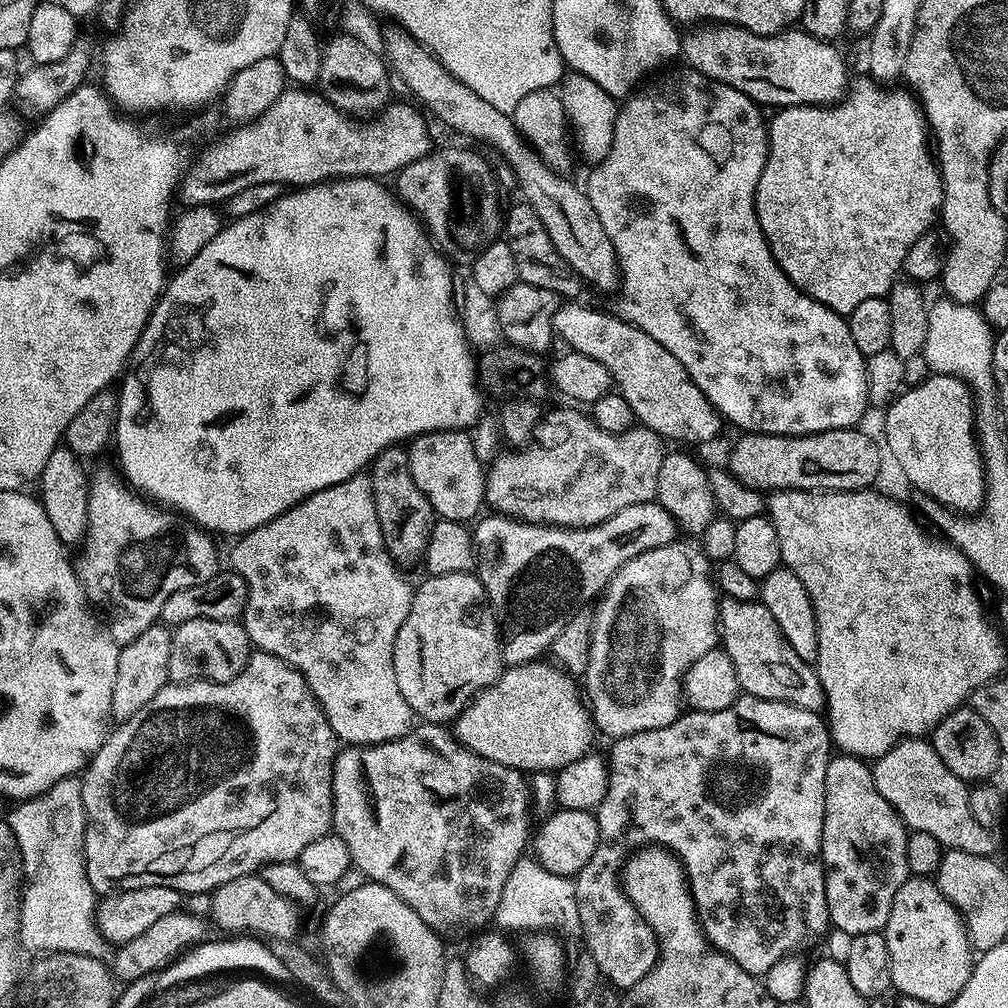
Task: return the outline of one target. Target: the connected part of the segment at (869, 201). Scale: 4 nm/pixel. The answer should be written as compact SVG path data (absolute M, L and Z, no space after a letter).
M863 78L849 87L845 97L838 104L830 104L821 106L819 104L793 104L790 108L780 108L777 116L770 120L767 125L768 130L768 157L766 158L766 166L762 170L762 178L758 178L758 186L756 187L756 213L758 214L758 222L762 226L762 234L766 238L766 242L770 246L770 250L774 254L774 258L778 262L778 266L786 274L786 278L790 278L790 282L794 282L794 286L798 286L798 290L802 290L810 298L814 298L818 302L822 302L822 306L830 306L830 310L834 310L838 315L847 318L853 310L866 302L866 298L878 298L879 296L887 297L892 285L897 282L904 267L904 259L910 250L910 246L914 246L914 242L918 242L918 238L922 238L927 232L933 231L934 225L937 223L940 215L940 207L942 206L942 198L944 191L942 190L942 180L940 178L940 170L936 166L933 153L930 151L930 133L928 125L924 119L924 110L920 107L915 95L911 91L905 90L900 86L881 86L871 78Z

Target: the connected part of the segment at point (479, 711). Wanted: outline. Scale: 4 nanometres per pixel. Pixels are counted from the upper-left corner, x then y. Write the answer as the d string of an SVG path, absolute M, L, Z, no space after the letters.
M537 658L528 664L505 667L489 688L480 689L455 717L456 743L482 758L490 758L490 762L514 768L521 774L552 774L570 766L570 762L578 762L578 758L589 755L593 751L594 725L581 685L555 663L544 662Z

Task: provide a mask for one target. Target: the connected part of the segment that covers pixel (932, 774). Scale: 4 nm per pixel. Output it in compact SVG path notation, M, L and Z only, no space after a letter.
M927 739L900 740L889 752L882 754L871 769L878 794L890 802L905 828L938 838L940 845L948 850L957 848L966 854L979 856L992 856L995 853L993 829L982 826L982 822L974 822L974 814L970 814L969 785L948 769L946 762L938 758L934 746Z

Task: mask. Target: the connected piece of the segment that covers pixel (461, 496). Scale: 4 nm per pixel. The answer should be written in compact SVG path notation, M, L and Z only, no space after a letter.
M464 430L427 432L416 437L406 448L410 474L422 494L429 500L433 513L441 520L472 522L485 507L486 468L483 463L480 465L480 456L468 435Z

